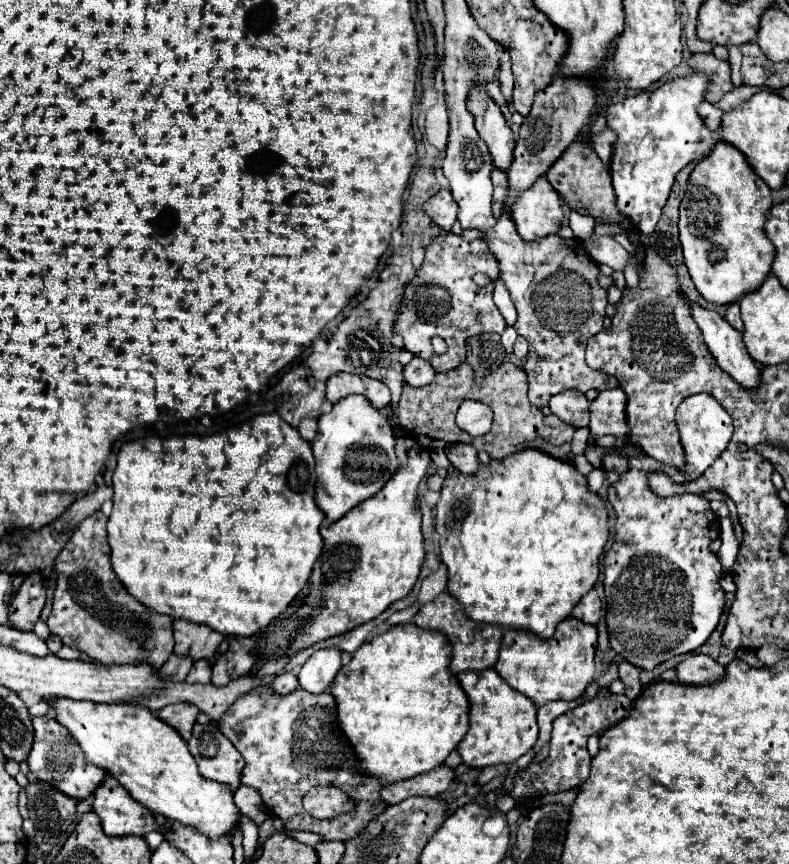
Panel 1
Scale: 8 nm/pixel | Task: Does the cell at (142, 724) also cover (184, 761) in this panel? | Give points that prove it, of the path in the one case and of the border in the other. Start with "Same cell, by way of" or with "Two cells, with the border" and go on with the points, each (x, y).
Same cell, by way of (162, 748)

